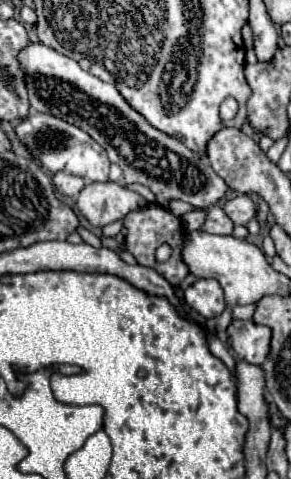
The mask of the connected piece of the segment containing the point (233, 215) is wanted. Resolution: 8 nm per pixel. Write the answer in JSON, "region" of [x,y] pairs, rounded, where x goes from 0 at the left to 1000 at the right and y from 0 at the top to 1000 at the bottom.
{"region":[[[818,407],[818,411],[797,411],[770,424],[763,432],[777,441],[777,449],[804,461],[804,470],[845,470],[873,449],[873,424],[859,411],[845,407]]]}

